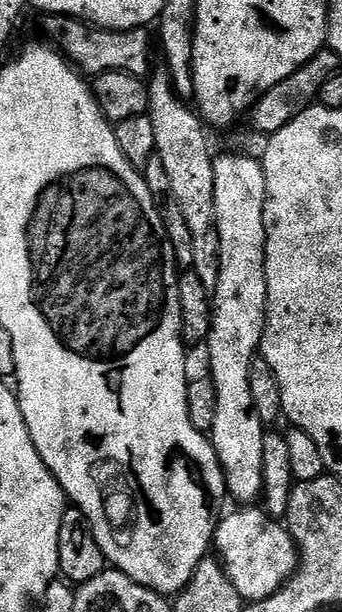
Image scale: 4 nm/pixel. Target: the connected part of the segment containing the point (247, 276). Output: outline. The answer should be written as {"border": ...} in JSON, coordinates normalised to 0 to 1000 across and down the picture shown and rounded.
{"border":[[[661,250],[652,257],[643,253],[626,257],[626,330],[632,332],[632,351],[626,353],[626,369],[637,374],[637,430],[632,435],[632,444],[637,444],[637,461],[620,466],[620,510],[614,513],[614,549],[599,559],[596,570],[614,575],[614,605],[608,605],[608,614],[617,623],[626,624],[626,637],[632,639],[632,686],[620,691],[620,698],[611,704],[611,717],[626,725],[626,735],[637,745],[637,755],[649,758],[649,775],[661,784],[661,804],[678,814],[687,812],[696,822],[743,822],[763,814],[766,791],[772,789],[772,711],[781,703],[772,699],[772,690],[760,685],[760,678],[743,668],[743,654],[737,652],[737,626],[725,626],[725,613],[731,611],[731,601],[743,592],[749,578],[757,575],[766,560],[766,542],[778,539],[778,490],[784,489],[784,462],[778,461],[778,379],[772,377],[772,338],[778,337],[778,288],[766,278],[763,261],[751,255],[746,257],[705,257],[696,250]]]}

